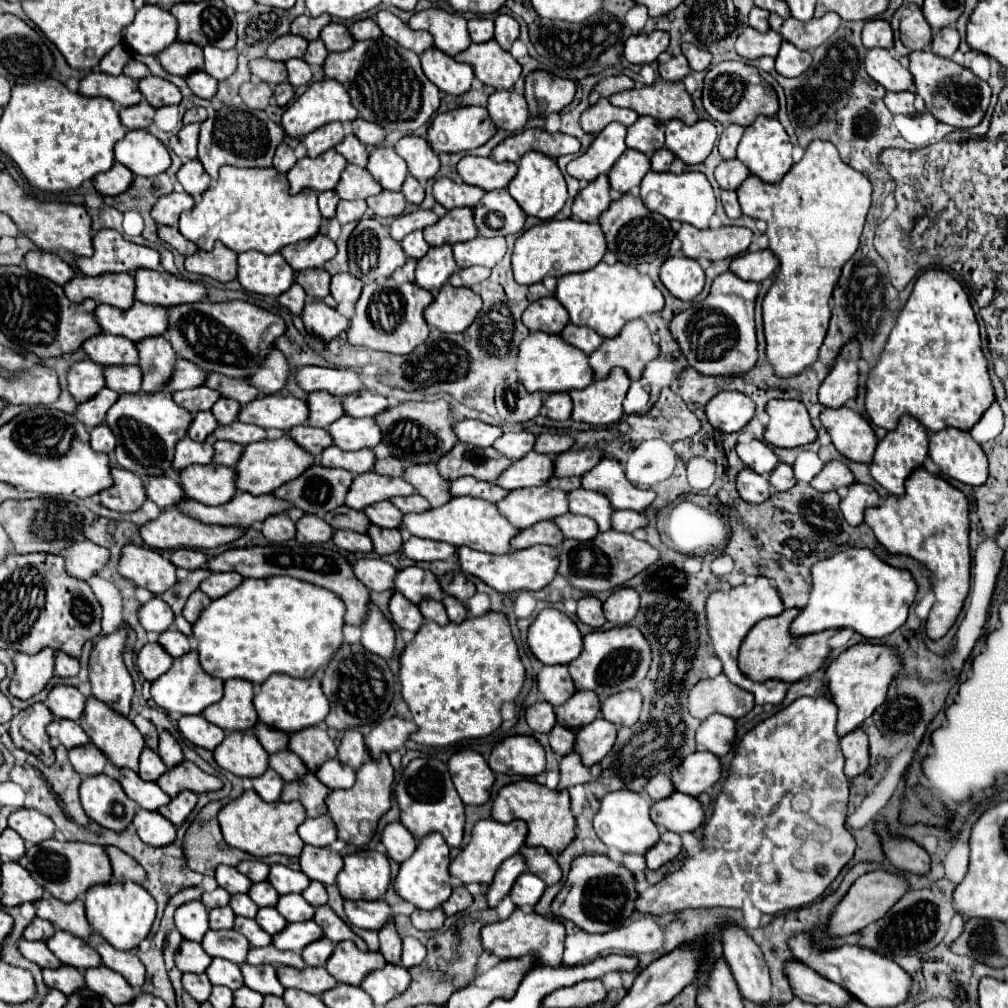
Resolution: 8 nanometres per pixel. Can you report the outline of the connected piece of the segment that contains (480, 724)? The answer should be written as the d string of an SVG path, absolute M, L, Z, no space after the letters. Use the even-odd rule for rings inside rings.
M489 611L483 617L469 617L463 623L449 623L445 627L425 621L417 631L411 645L405 647L401 655L401 671L399 671L401 695L409 705L413 721L419 731L411 735L411 739L419 745L429 747L445 747L457 743L461 739L487 737L501 725L501 705L505 701L515 701L525 683L525 667L519 657L517 643L513 639L509 619L505 613Z

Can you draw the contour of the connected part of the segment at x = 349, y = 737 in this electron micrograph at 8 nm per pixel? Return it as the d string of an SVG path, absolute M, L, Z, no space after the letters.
M357 729L345 731L345 735L339 743L339 755L337 757L341 763L349 765L355 771L363 765L363 761L367 759L367 749L365 749L363 735Z

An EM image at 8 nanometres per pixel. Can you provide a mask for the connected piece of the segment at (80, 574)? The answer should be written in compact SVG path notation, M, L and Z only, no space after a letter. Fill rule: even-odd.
M87 539L73 543L67 549L67 557L65 557L67 573L83 581L89 581L107 563L109 563L109 549L99 547Z

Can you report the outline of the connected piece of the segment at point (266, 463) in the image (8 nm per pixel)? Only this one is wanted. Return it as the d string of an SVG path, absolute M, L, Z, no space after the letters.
M283 435L281 439L275 441L257 441L245 445L235 469L235 485L239 491L247 491L251 495L265 495L271 493L273 489L281 487L283 483L291 481L293 477L299 477L301 471L305 471L309 465L315 463L315 457L311 457L307 451L303 451L299 445L291 441L291 437Z

